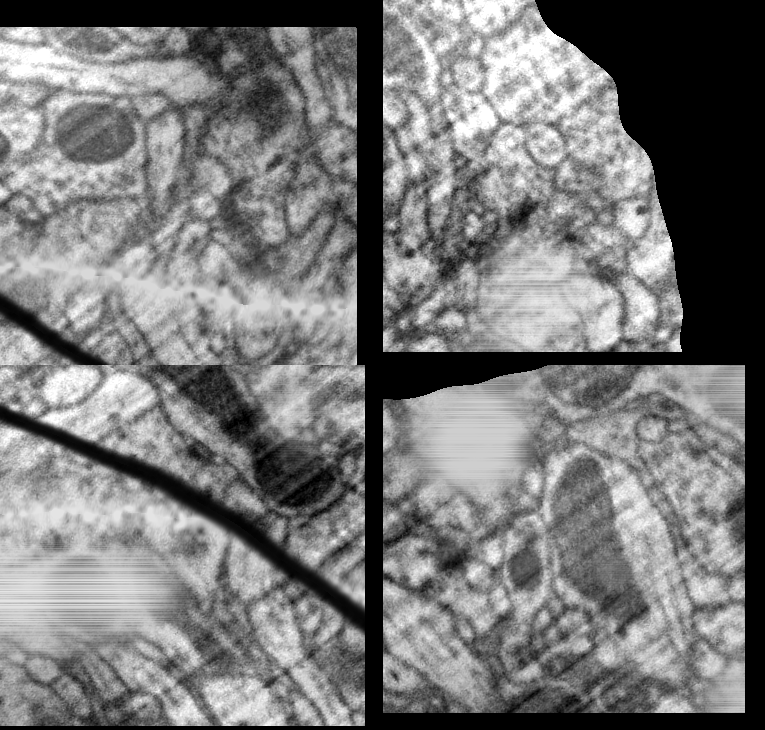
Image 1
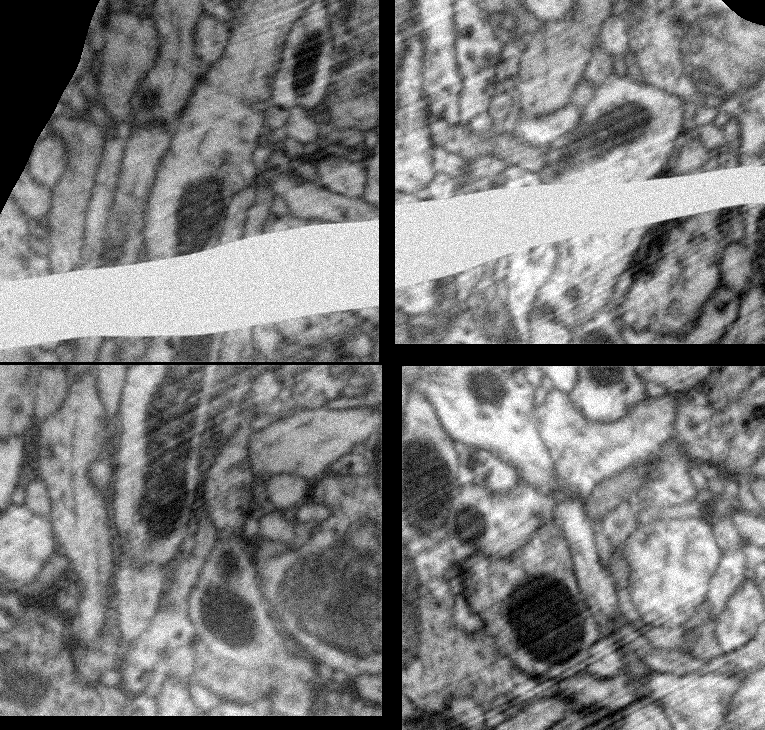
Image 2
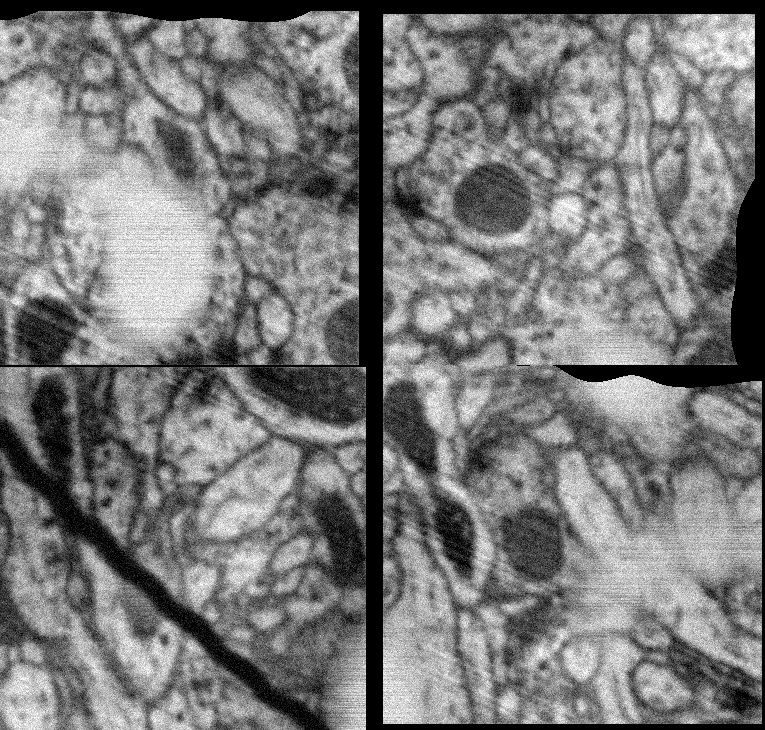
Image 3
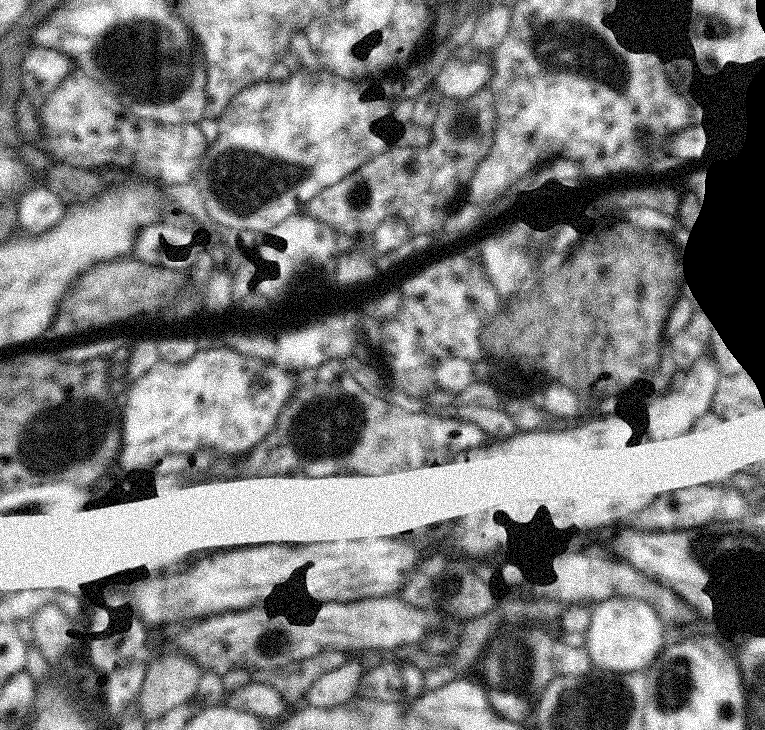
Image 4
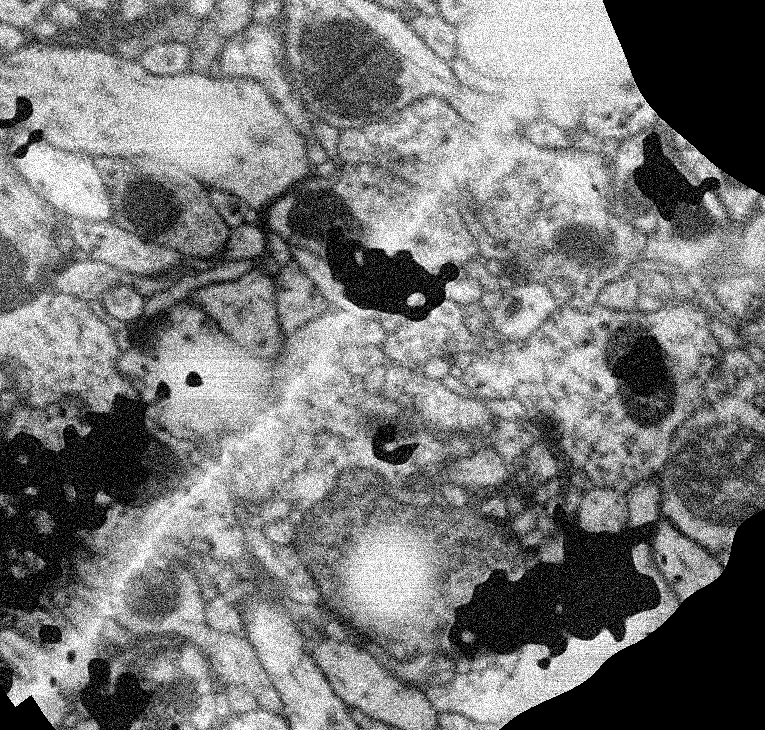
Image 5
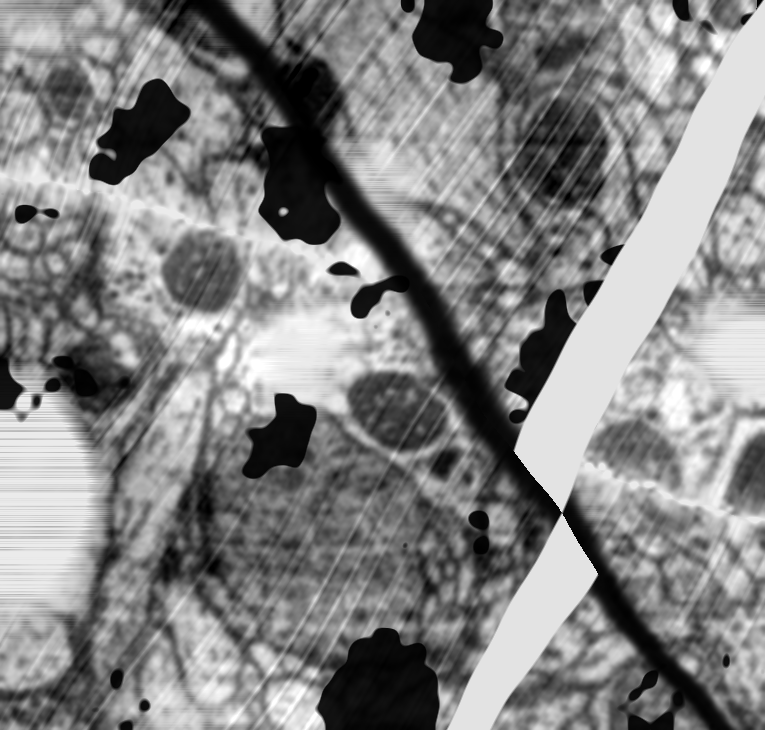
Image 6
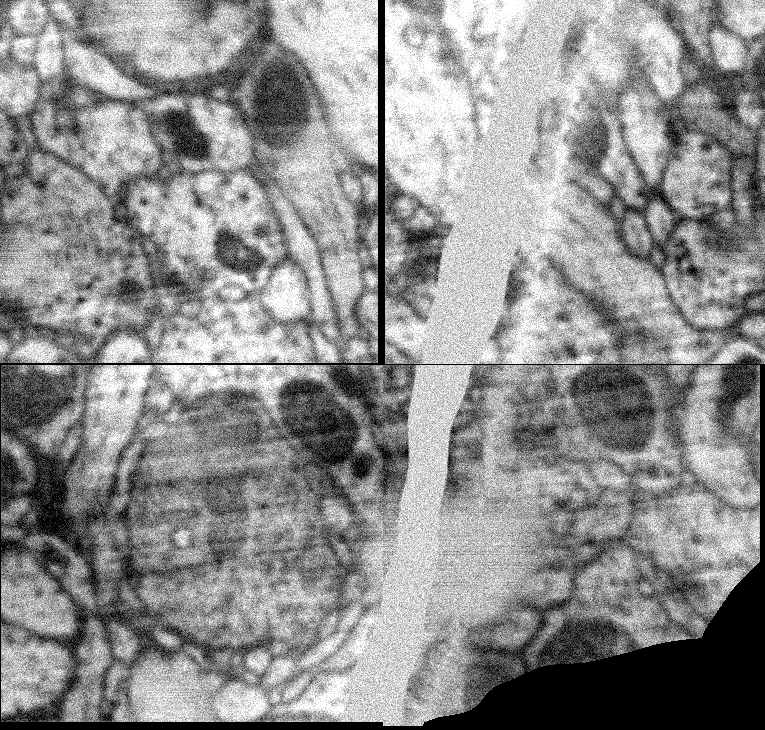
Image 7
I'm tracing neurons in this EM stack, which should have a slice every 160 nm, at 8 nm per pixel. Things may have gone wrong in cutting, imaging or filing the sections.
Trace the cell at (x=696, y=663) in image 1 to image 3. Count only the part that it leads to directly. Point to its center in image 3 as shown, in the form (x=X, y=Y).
(x=672, y=595)

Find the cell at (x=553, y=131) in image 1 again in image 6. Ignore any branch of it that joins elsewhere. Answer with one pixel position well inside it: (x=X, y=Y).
(x=745, y=229)

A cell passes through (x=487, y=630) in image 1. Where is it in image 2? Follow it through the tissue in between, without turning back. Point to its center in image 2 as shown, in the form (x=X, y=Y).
(x=479, y=51)

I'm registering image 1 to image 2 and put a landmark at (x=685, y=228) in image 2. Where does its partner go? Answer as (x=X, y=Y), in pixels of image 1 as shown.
(x=669, y=466)

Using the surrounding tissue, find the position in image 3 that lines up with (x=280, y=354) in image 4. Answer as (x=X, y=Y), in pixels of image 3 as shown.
(x=172, y=394)

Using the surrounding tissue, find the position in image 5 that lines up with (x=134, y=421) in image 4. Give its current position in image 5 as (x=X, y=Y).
(x=45, y=316)

